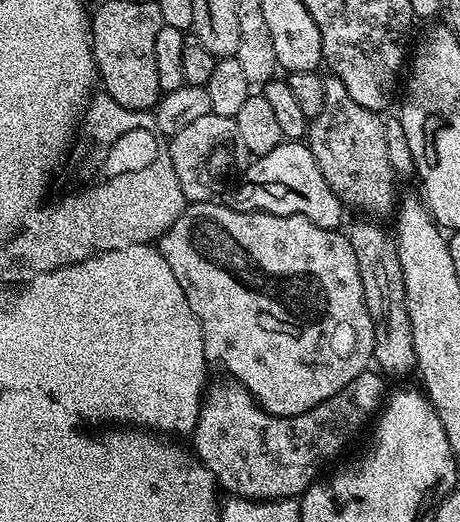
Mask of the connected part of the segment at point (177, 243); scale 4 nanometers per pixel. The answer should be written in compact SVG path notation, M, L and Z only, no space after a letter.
M210 201L207 203L189 203L185 212L161 234L159 246L163 257L167 257L167 265L171 265L171 273L175 273L175 281L183 288L187 296L187 305L191 305L191 313L201 326L203 333L203 349L206 360L217 367L222 367L228 378L236 379L243 384L257 400L263 410L272 415L298 415L307 413L315 405L327 401L327 397L335 397L339 389L343 389L359 373L363 373L374 362L373 342L375 329L371 321L371 313L367 313L367 301L363 297L363 281L359 281L359 261L355 261L355 249L351 249L348 234L332 227L320 227L306 215L272 215L266 211L238 211L232 205Z

